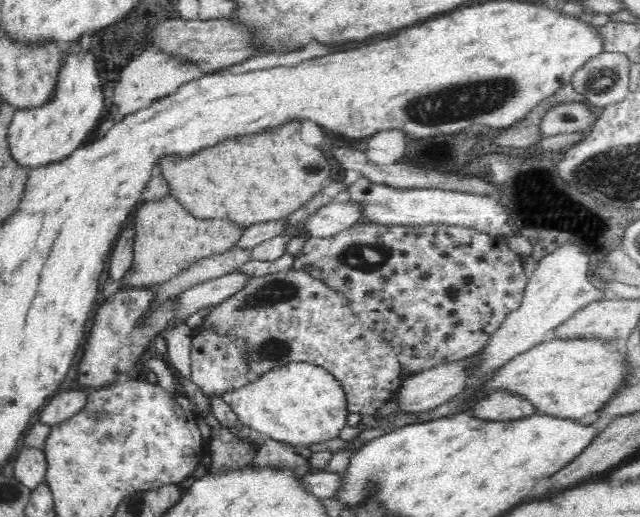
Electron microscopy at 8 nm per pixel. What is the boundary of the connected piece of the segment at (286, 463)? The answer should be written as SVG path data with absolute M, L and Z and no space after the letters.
M265 438L263 445L257 446L254 458L249 462L251 468L279 468L291 470L297 476L308 474L310 465L308 459L296 453L294 445Z

